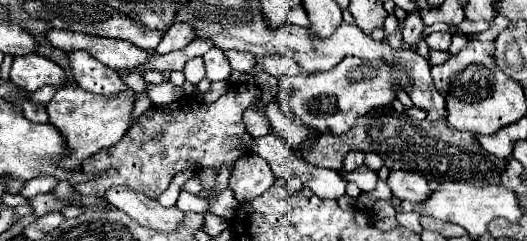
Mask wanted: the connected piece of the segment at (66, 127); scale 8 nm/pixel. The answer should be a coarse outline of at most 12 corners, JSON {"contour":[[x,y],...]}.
{"contour":[[63,86],[47,104],[49,122],[79,168],[113,148],[131,126],[135,90],[95,96]]}

